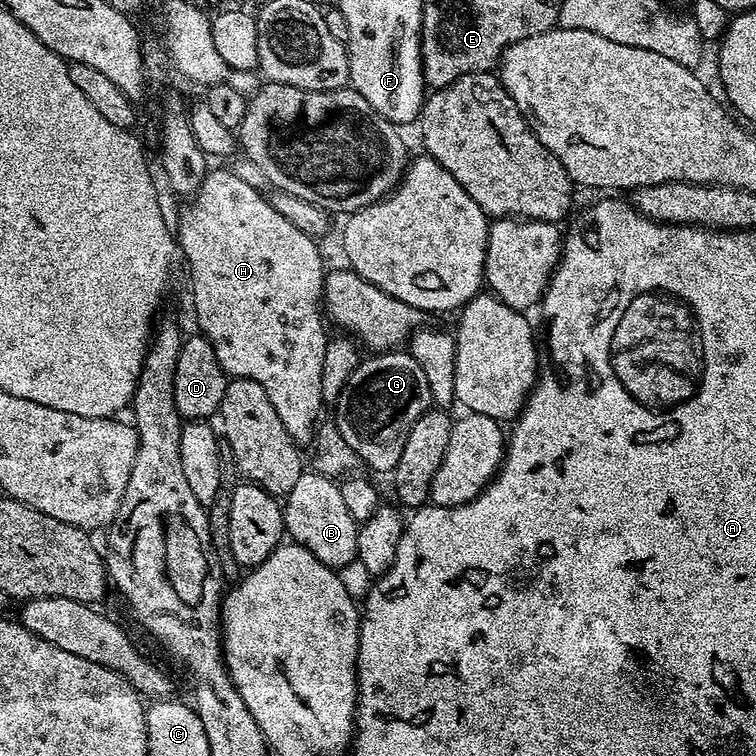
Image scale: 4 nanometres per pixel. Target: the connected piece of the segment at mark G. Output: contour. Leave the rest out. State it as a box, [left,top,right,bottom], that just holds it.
[334,350,432,474]

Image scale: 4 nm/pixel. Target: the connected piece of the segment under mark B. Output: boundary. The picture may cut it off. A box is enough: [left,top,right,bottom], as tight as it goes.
[282,470,358,570]

